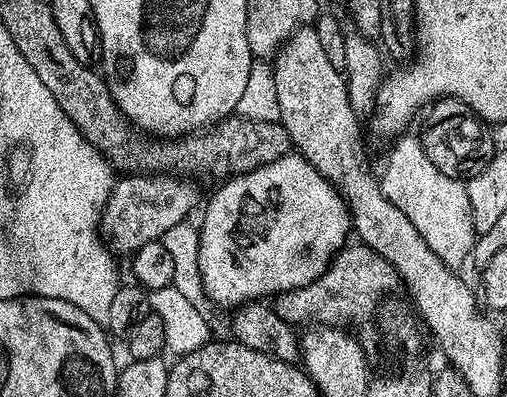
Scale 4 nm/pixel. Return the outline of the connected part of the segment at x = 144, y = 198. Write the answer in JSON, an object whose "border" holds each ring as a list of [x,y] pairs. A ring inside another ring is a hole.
{"border":[[[126,173],[115,182],[106,202],[101,226],[109,246],[115,252],[133,253],[140,249],[140,245],[161,240],[172,225],[190,215],[189,211],[198,203],[198,187],[192,180],[181,179],[176,174]]]}

